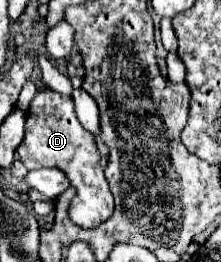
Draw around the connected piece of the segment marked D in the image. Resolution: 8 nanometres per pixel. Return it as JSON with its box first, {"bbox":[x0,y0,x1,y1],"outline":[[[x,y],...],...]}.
{"bbox":[18,90,114,228],"outline":[[[38,90],[26,114],[26,134],[22,144],[18,146],[18,156],[28,170],[38,170],[48,166],[48,168],[58,168],[68,176],[70,184],[77,192],[70,202],[68,212],[74,224],[82,228],[94,228],[100,222],[108,220],[108,216],[112,216],[114,198],[112,198],[112,192],[108,190],[108,182],[100,166],[96,140],[76,120],[74,104],[70,96],[62,96],[52,90]]]}

